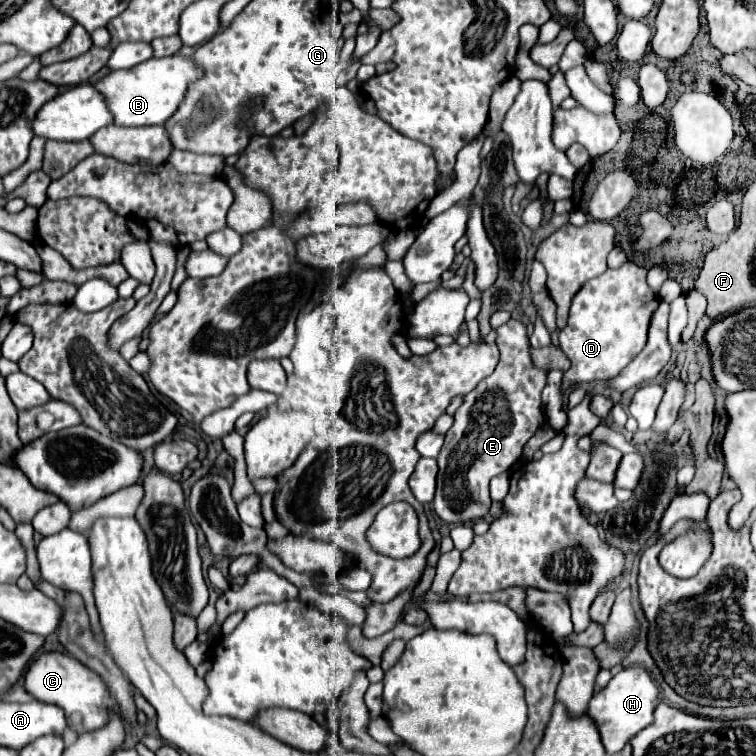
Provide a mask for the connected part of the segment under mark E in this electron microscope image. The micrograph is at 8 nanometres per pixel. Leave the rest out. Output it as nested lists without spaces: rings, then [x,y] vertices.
[[[511,318],[495,332],[495,344],[501,352],[499,364],[493,374],[463,396],[463,404],[457,408],[453,416],[455,422],[437,456],[439,474],[433,506],[443,522],[471,522],[483,518],[491,508],[489,480],[507,472],[517,462],[527,440],[545,422],[541,390],[547,384],[547,374],[531,362],[527,326]]]

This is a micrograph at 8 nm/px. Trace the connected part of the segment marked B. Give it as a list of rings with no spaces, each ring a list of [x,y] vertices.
[[[167,56],[167,58],[151,58],[143,64],[137,64],[129,70],[107,72],[103,78],[95,82],[95,88],[107,96],[107,108],[111,108],[115,126],[153,126],[165,124],[167,118],[183,102],[187,86],[199,78],[199,70],[195,68],[191,56]]]

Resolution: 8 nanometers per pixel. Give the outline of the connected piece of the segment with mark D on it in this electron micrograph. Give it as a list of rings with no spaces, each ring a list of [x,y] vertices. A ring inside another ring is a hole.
[[[625,262],[621,268],[589,280],[575,294],[569,322],[559,332],[561,350],[571,360],[571,368],[561,380],[561,394],[585,382],[611,380],[645,348],[649,322],[659,306],[659,294],[649,288],[645,276],[647,268]]]

